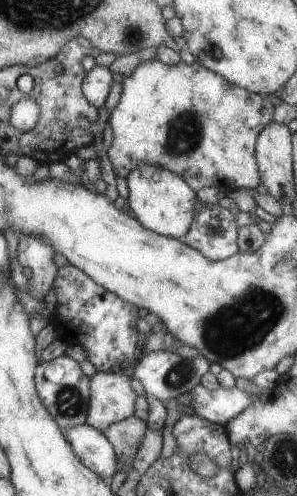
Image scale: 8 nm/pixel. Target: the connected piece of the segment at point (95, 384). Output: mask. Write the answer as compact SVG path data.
M123 370L96 372L90 377L90 402L85 424L101 432L114 422L134 418L136 392L130 385L131 374Z

